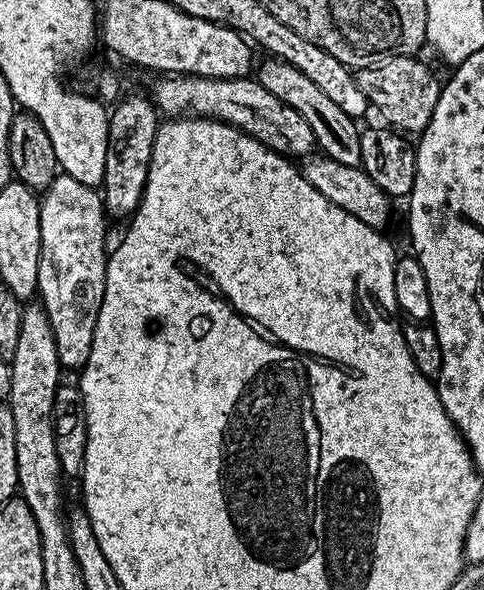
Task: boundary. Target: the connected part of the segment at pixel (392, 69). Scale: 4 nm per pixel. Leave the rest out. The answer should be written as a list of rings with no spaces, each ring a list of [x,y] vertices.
[[[400,55],[375,67],[360,68],[355,75],[359,88],[370,104],[375,109],[377,107],[392,126],[407,133],[420,133],[428,127],[442,88],[440,78],[437,79],[420,59],[416,56]]]

